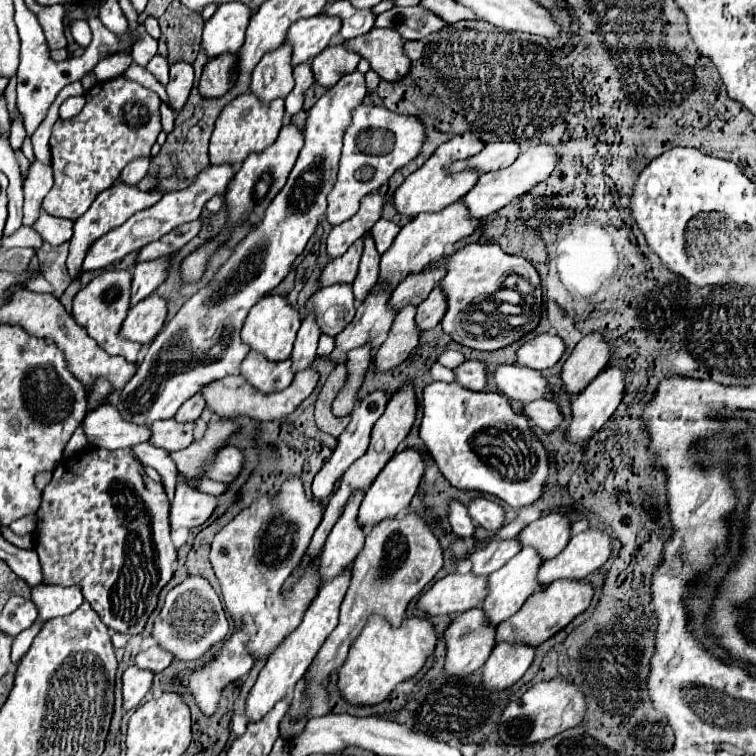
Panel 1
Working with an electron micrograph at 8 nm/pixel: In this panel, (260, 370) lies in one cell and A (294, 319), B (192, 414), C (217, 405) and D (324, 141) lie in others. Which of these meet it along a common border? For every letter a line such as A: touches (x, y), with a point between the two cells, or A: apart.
A: touches (267, 357)
B: apart
C: touches (260, 390)
D: touches (242, 362)

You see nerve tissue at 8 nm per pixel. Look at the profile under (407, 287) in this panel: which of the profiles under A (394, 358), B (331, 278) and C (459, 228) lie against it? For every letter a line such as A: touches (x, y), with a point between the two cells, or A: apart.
A: touches (405, 307)
B: apart
C: touches (409, 275)

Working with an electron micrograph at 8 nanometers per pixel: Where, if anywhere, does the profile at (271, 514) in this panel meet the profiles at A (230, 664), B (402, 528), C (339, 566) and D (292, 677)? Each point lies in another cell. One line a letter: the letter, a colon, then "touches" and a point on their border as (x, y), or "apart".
A: touches (251, 635)
B: apart
C: touches (317, 572)
D: touches (296, 626)

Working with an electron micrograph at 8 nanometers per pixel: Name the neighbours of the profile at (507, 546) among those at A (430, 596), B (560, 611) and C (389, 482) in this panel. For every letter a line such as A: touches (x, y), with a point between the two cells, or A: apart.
A: touches (478, 575)
B: apart
C: apart

